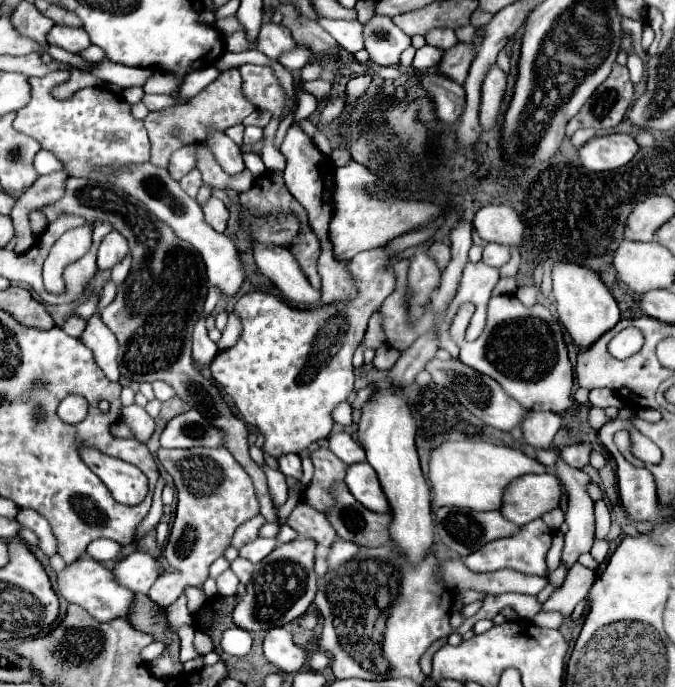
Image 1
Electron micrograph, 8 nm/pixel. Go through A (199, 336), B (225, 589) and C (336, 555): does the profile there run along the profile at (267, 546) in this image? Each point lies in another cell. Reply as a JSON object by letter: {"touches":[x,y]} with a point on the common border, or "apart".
{"A":"apart","B":"apart","C":"apart"}

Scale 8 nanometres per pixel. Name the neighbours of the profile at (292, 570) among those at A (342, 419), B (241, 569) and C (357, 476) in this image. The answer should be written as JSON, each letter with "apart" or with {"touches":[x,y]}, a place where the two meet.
{"A":"apart","B":{"touches":[252,574]},"C":"apart"}

